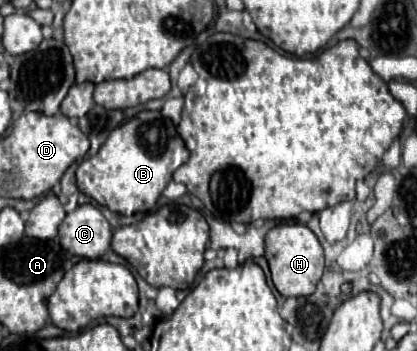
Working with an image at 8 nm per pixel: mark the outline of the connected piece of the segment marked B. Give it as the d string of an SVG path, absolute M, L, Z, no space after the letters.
M141 111L127 123L115 127L95 157L77 167L77 187L99 205L121 213L147 213L173 177L173 171L189 159L189 153L171 119L159 111Z

